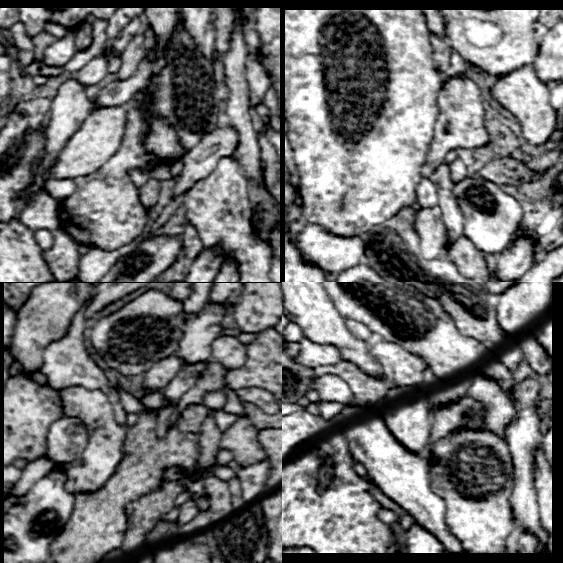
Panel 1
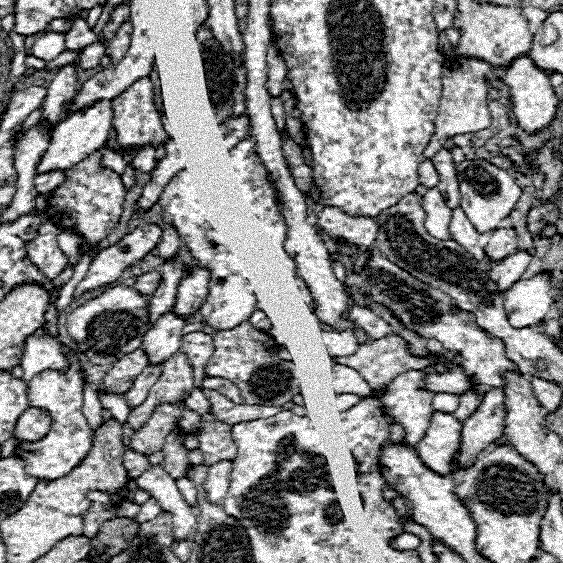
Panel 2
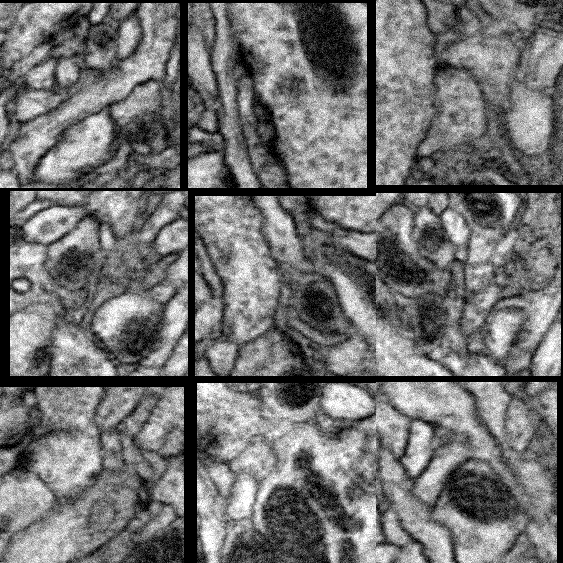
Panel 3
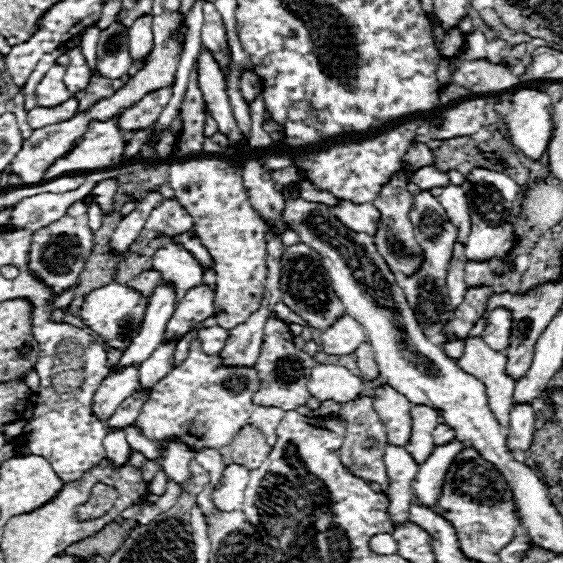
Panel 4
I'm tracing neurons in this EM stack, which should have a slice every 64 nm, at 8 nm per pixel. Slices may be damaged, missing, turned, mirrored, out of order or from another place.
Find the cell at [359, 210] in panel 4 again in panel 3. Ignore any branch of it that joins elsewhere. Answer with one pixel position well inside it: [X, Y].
[367, 246]

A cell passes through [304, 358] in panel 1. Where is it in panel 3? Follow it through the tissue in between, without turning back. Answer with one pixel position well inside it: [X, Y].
[348, 358]

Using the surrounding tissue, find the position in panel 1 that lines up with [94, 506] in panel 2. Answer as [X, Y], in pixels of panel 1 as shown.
[132, 522]

